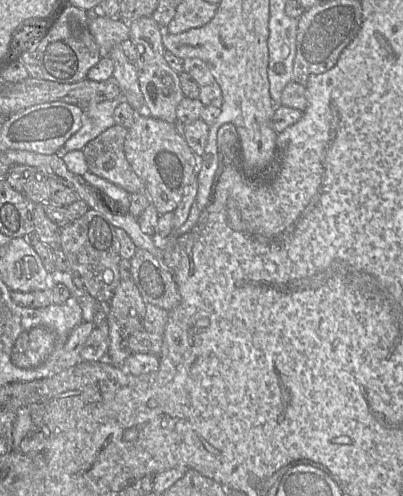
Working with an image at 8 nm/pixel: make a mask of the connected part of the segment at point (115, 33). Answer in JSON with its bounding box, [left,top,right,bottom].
[89,17,130,58]

